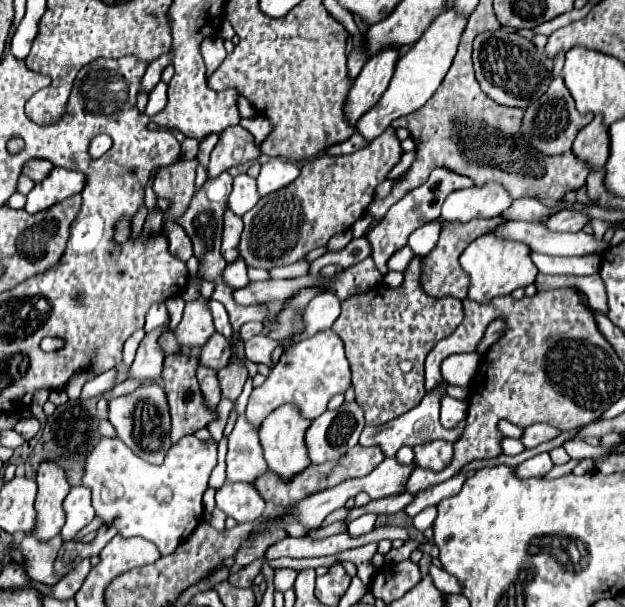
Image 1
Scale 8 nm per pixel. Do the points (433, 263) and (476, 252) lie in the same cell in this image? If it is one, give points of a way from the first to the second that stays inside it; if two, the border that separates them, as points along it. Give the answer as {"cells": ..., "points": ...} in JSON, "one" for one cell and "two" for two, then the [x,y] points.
{"cells":"two","points":[[467,298],[470,277],[461,267],[460,256],[475,239],[493,232]]}

